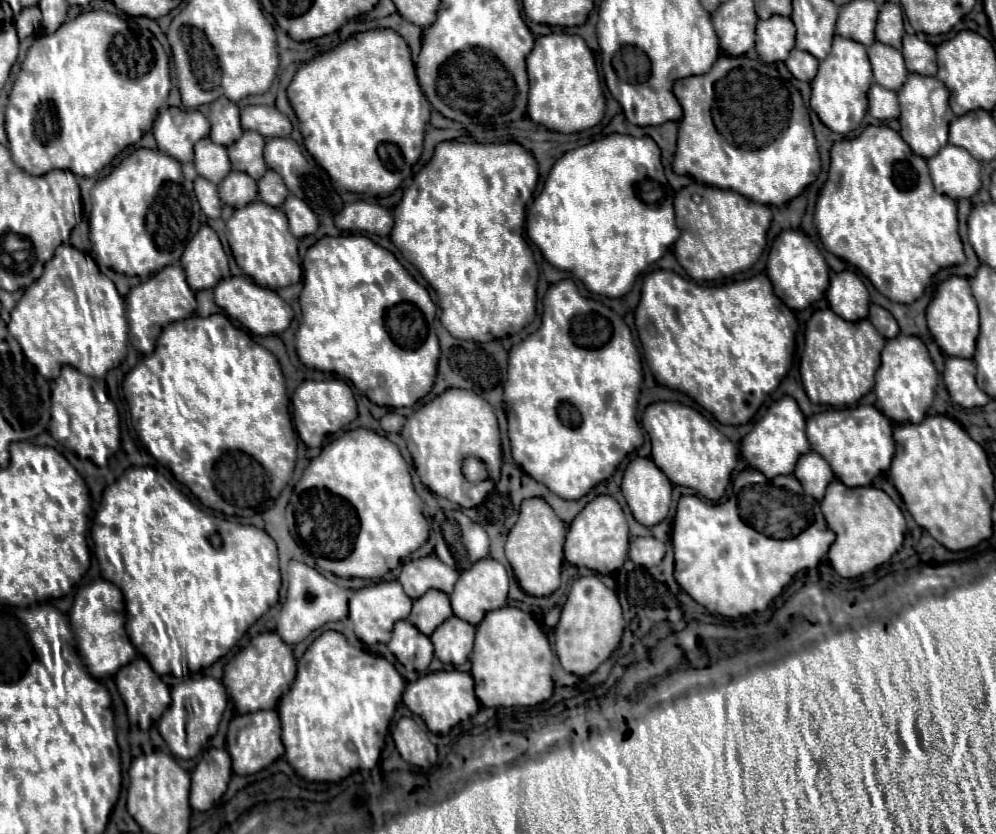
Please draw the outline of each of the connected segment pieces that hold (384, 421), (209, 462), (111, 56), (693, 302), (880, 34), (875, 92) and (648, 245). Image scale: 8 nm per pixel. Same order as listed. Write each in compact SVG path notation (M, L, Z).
M389 411L389 413L385 413L379 419L379 425L381 425L381 429L385 433L399 433L401 427L403 427L403 423L405 423L405 417L403 415L397 415L395 411Z
M217 313L217 315L209 315L209 317L189 317L183 321L175 321L169 323L163 329L163 335L157 339L155 343L155 351L153 355L143 357L129 373L123 381L123 393L130 408L132 422L137 430L139 439L147 451L165 467L169 467L175 475L175 479L183 485L187 485L191 489L192 494L207 507L223 511L227 515L243 515L243 517L251 517L255 513L263 513L265 509L269 509L275 499L279 497L279 493L283 491L283 487L287 485L287 481L293 475L295 469L295 457L297 457L297 435L293 429L292 418L289 412L289 401L287 401L287 389L285 389L285 379L281 373L281 367L275 359L275 355L271 351L267 351L263 345L255 343L249 333L237 329L227 315Z
M107 11L81 13L63 23L59 31L35 39L19 73L9 93L5 131L9 131L11 159L31 175L51 169L67 169L77 177L99 173L117 153L151 131L157 109L167 101L171 89L169 57L161 43L149 31L133 33L123 19Z
M659 269L643 283L641 301L635 309L635 327L645 361L661 385L687 393L723 425L743 425L785 377L791 365L797 319L789 307L779 303L779 297L771 291L771 281L763 273L751 279L707 287L683 279L673 271Z
M883 3L875 27L877 41L901 49L901 37L905 33L903 27L903 9L897 3Z
M875 83L869 89L869 113L875 119L897 119L899 117L897 93L895 91L887 91L885 87L879 87Z
M613 133L613 135L607 135L599 141L593 141L589 145L583 145L583 147L577 147L569 153L565 153L551 169L547 181L545 181L545 187L541 191L541 195L531 203L531 207L527 209L527 235L529 239L541 249L543 257L557 269L563 269L563 271L571 271L579 281L585 283L585 287L591 291L591 293L597 293L597 295L605 295L605 297L623 297L625 293L631 291L633 283L635 283L635 277L651 263L655 263L657 259L663 257L663 253L675 243L675 239L679 237L679 229L675 225L675 215L673 215L673 195L671 195L671 189L667 187L667 179L665 179L665 173L663 173L663 165L661 165L661 151L659 147L655 145L655 141L651 137L631 137L631 135L619 135L619 133Z

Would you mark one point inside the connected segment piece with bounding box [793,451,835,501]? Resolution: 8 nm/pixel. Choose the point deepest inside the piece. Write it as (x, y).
(813, 471)

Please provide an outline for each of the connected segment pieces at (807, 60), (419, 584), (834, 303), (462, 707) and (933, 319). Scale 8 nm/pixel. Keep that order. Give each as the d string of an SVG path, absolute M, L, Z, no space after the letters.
M793 49L791 55L789 55L789 59L785 61L785 65L787 65L789 73L795 79L799 79L799 81L811 81L815 77L815 73L817 73L819 61L811 53L807 53L807 51Z
M427 555L405 563L399 575L399 583L411 599L419 599L427 589L439 589L449 595L457 579L459 571L447 567L437 555Z
M853 271L831 273L827 301L829 307L847 321L865 319L869 311L869 291Z
M437 671L437 673L419 677L417 681L409 683L405 687L403 703L415 715L423 717L429 731L437 733L437 735L447 735L451 731L451 727L473 717L479 711L479 701L473 691L473 679L469 673L461 673L461 671Z
M951 275L939 283L935 297L927 307L927 325L945 355L965 357L965 359L973 357L975 339L979 333L979 311L977 311L975 299L971 295L971 287L969 287L967 278Z

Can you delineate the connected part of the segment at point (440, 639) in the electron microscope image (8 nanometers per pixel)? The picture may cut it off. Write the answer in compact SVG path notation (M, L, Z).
M451 617L443 621L431 635L431 643L435 647L435 655L443 663L463 665L473 651L475 627L471 623L463 623L459 617Z

